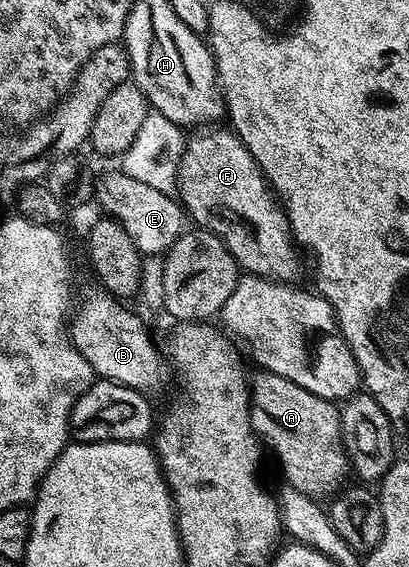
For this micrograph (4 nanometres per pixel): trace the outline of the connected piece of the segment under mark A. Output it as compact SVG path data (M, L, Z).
M265 371L255 374L248 381L250 422L263 446L274 452L286 476L285 484L315 499L337 494L347 484L346 476L349 478L352 473L342 445L339 406L320 395L312 395L312 391L304 391L292 379Z

